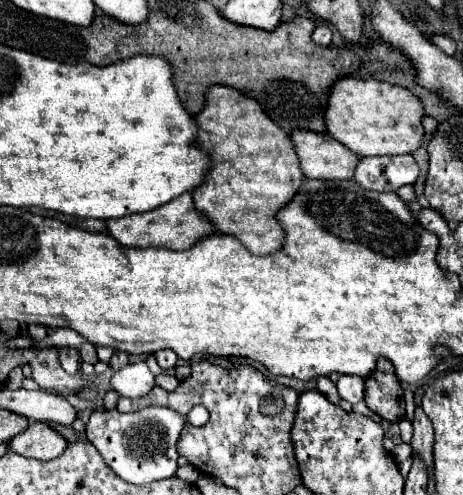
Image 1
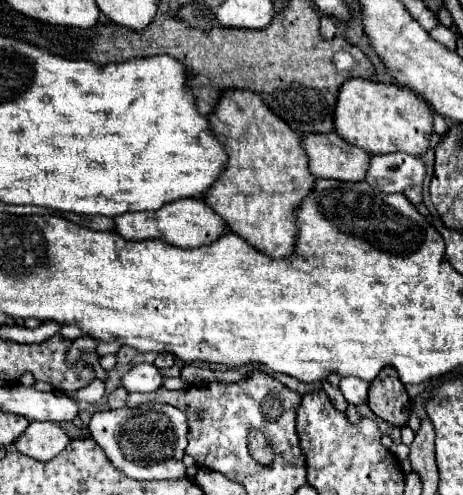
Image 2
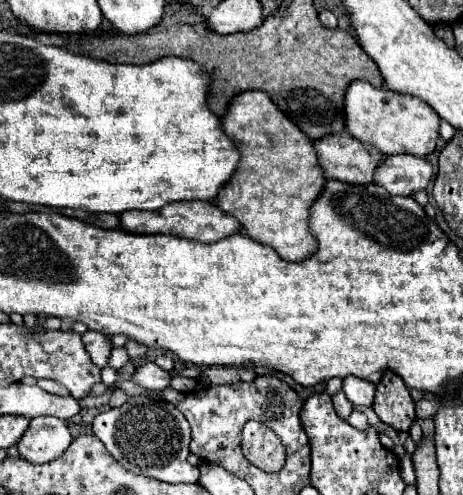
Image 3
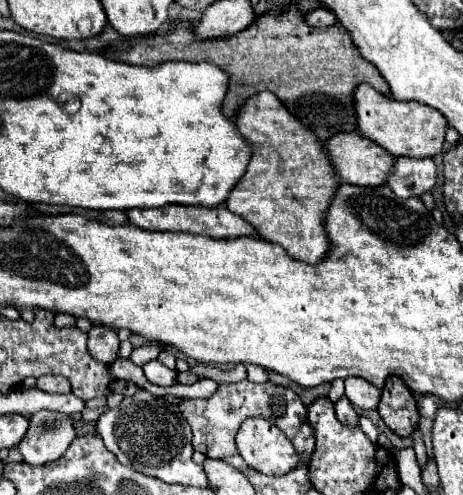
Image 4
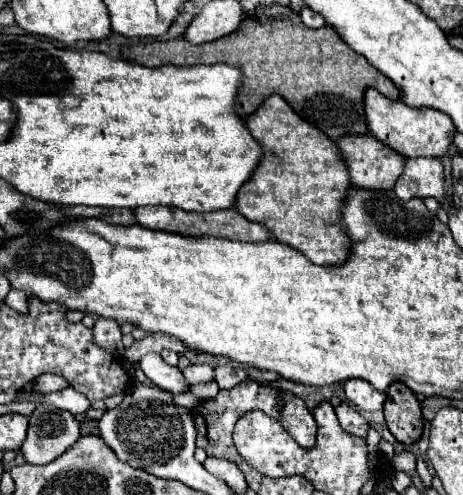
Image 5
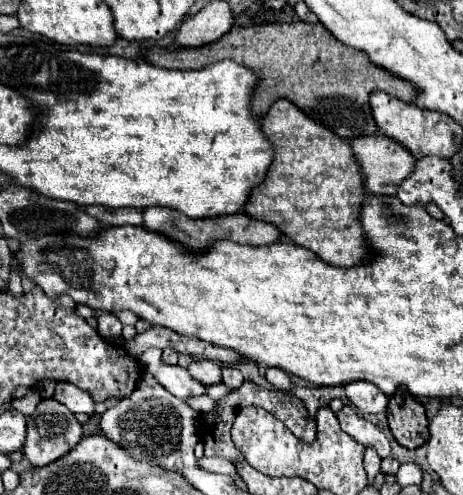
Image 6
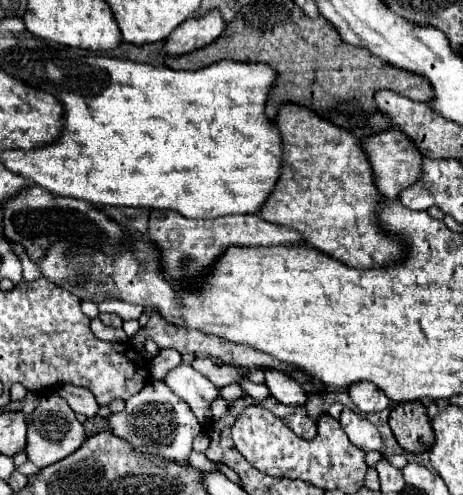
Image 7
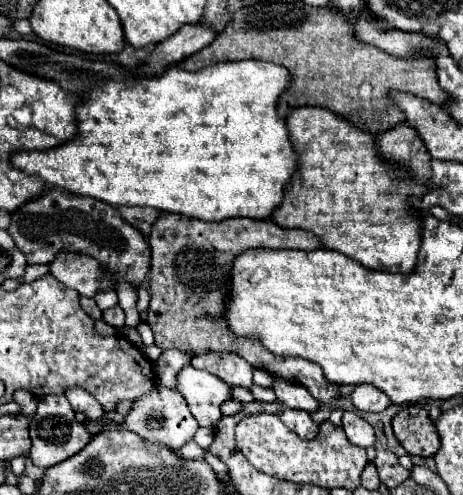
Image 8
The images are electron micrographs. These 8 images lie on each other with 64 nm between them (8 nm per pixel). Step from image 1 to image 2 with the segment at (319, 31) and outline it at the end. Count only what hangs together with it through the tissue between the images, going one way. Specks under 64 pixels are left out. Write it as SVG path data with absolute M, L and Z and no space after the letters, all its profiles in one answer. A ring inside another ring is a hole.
M322 16L322 24L320 24L320 36L324 40L332 40L334 38L334 32L336 32L336 24L330 16Z

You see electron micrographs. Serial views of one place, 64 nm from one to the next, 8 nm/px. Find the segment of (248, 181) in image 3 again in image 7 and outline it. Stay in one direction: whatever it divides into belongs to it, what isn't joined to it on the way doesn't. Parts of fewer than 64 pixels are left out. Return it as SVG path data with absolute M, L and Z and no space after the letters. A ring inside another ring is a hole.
M290 102L278 108L274 124L282 136L280 180L258 216L298 232L304 244L350 268L366 270L400 260L402 246L384 236L372 220L382 196L372 182L372 170L358 138Z

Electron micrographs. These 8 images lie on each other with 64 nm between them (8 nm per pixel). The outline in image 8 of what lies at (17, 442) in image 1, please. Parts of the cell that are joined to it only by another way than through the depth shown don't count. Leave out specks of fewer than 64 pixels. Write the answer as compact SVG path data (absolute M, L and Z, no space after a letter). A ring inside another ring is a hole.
M48 394L38 400L38 410L34 416L30 416L30 438L32 446L28 456L38 468L50 468L80 452L88 444L90 434L84 424L74 418L74 410L70 408L64 394Z

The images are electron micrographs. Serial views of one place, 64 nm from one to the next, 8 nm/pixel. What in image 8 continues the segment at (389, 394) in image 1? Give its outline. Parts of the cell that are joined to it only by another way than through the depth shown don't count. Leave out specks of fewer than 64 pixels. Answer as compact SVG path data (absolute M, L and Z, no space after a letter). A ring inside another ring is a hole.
M420 404L402 408L392 420L394 434L402 448L414 456L432 456L440 448L438 432Z

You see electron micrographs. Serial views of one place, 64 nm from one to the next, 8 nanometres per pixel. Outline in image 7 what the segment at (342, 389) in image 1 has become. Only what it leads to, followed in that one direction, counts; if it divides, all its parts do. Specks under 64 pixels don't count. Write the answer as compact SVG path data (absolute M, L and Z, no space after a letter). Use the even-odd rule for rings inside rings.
M372 382L352 384L348 388L348 396L358 406L358 410L364 414L374 414L374 412L380 412L380 410L390 406L388 396L380 388L376 388Z

